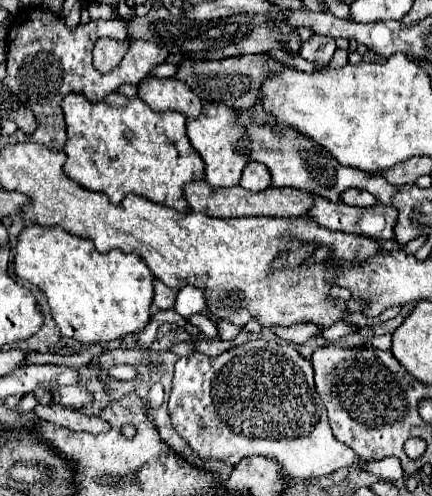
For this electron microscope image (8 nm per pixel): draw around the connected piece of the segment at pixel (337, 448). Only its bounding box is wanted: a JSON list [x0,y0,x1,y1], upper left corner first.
[168,340,404,480]

